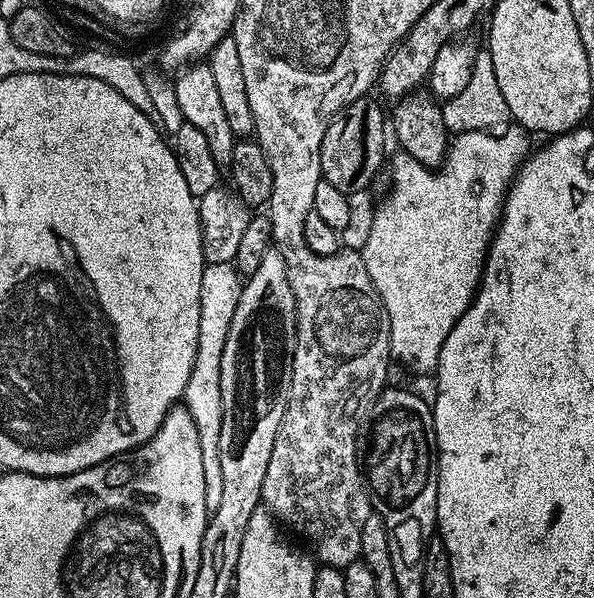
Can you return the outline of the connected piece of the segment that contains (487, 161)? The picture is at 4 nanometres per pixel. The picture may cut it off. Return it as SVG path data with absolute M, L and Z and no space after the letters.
M511 128L505 134L463 132L450 141L445 160L437 169L419 164L404 152L397 152L393 158L389 195L373 214L359 262L387 308L389 353L413 374L432 375L436 371L443 340L447 340L451 328L455 328L477 294L505 198L531 150L528 137L521 128Z

